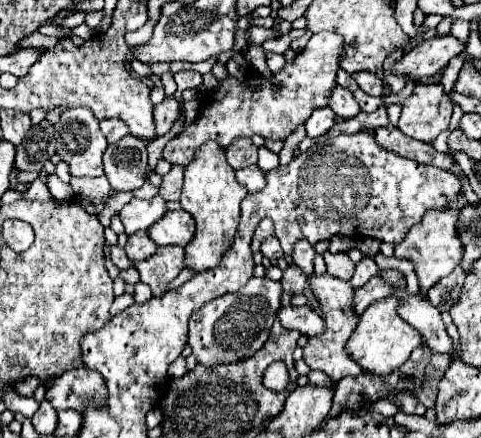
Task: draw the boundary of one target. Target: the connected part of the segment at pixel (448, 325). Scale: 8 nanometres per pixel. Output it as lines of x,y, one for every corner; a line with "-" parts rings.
444,312
443,319
446,331
448,331
448,335
450,335
452,341
454,341
454,359
458,359
458,331
456,331
456,327
452,325
452,318
449,312

